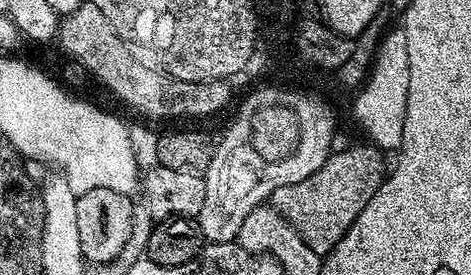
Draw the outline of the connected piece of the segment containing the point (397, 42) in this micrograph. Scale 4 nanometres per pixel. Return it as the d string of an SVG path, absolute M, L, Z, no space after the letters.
M402 28L384 33L375 50L366 82L358 87L355 118L363 125L370 141L384 152L398 151L405 136L405 104L409 100L409 48Z

